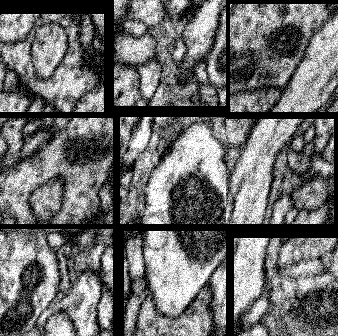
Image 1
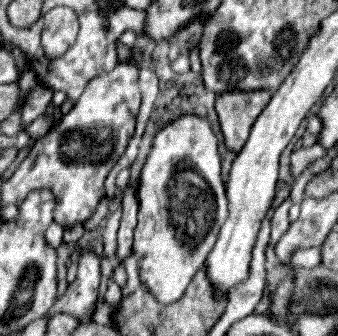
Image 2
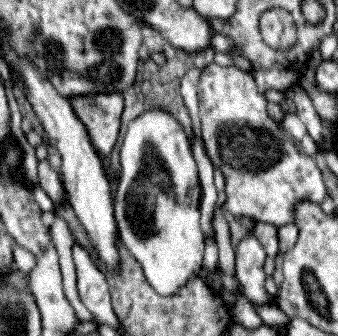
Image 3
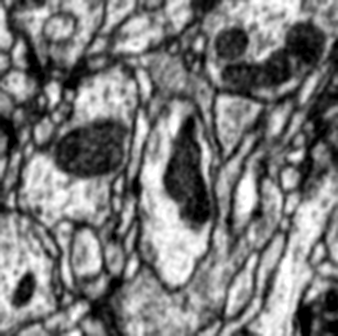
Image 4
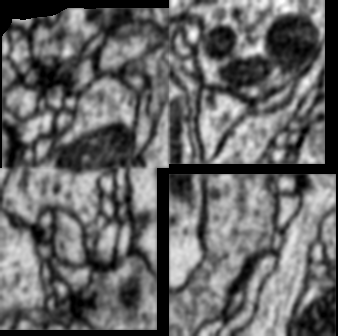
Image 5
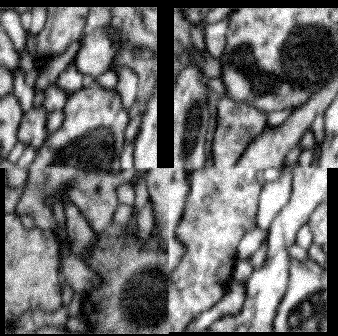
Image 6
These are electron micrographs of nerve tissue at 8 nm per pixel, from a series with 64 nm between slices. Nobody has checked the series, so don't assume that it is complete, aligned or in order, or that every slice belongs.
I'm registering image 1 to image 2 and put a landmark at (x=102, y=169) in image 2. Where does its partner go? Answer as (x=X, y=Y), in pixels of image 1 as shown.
(x=102, y=175)

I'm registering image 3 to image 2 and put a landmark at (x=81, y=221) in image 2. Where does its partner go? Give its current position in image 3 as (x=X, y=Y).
(x=256, y=221)

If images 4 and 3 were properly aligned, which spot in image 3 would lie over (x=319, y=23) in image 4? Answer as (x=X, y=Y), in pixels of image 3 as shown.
(x=18, y=23)

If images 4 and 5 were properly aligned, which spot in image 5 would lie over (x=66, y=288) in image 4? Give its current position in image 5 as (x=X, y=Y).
(x=54, y=282)

